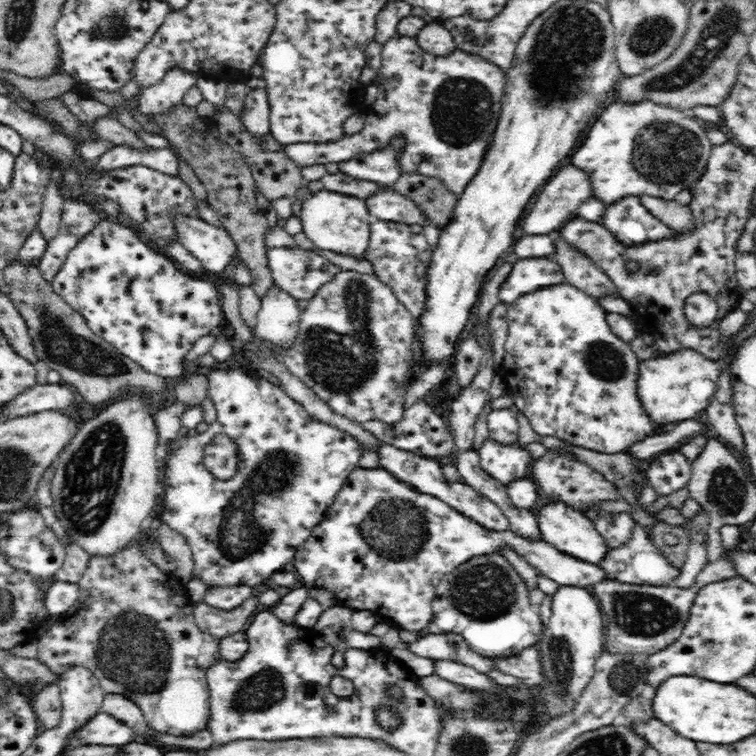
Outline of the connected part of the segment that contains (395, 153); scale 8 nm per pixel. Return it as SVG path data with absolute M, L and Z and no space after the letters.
M401 141L394 142L381 150L354 156L352 160L338 163L338 168L352 178L392 187L403 173L399 168L400 145Z

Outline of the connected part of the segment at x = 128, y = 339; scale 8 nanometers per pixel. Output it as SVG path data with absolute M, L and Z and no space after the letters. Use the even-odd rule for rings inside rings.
M99 221L98 226L68 254L65 264L54 276L51 288L86 319L95 335L116 348L119 355L132 360L146 372L174 380L183 374L184 358L194 342L210 335L220 322L225 322L223 310L220 310L221 295L212 282L180 272L172 259L154 252L138 236L134 229L120 226L120 222Z

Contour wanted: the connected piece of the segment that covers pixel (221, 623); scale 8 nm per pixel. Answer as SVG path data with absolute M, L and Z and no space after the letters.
M252 596L232 610L222 610L204 602L194 604L194 616L197 625L218 640L225 636L244 631L249 618L260 606L258 596Z

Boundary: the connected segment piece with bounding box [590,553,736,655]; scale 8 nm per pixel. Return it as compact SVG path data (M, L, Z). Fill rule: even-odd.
M724 553L718 560L707 562L689 589L670 585L626 584L608 578L593 584L590 591L600 605L602 620L605 624L605 650L610 653L644 653L647 655L660 652L680 638L698 590L706 584L729 579L735 575Z

